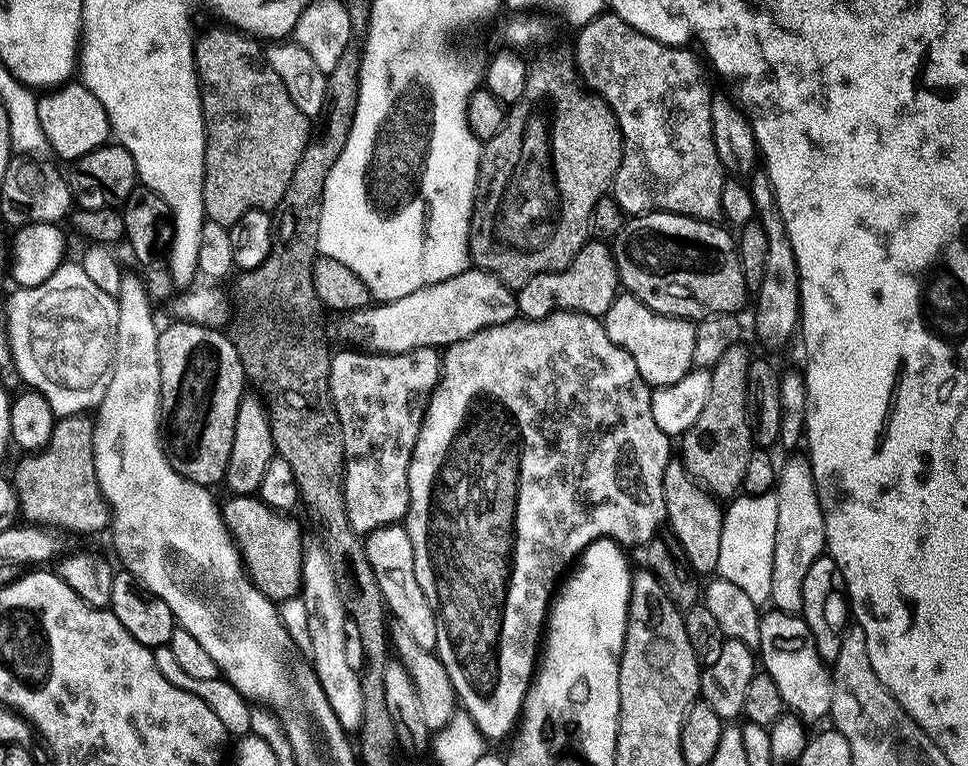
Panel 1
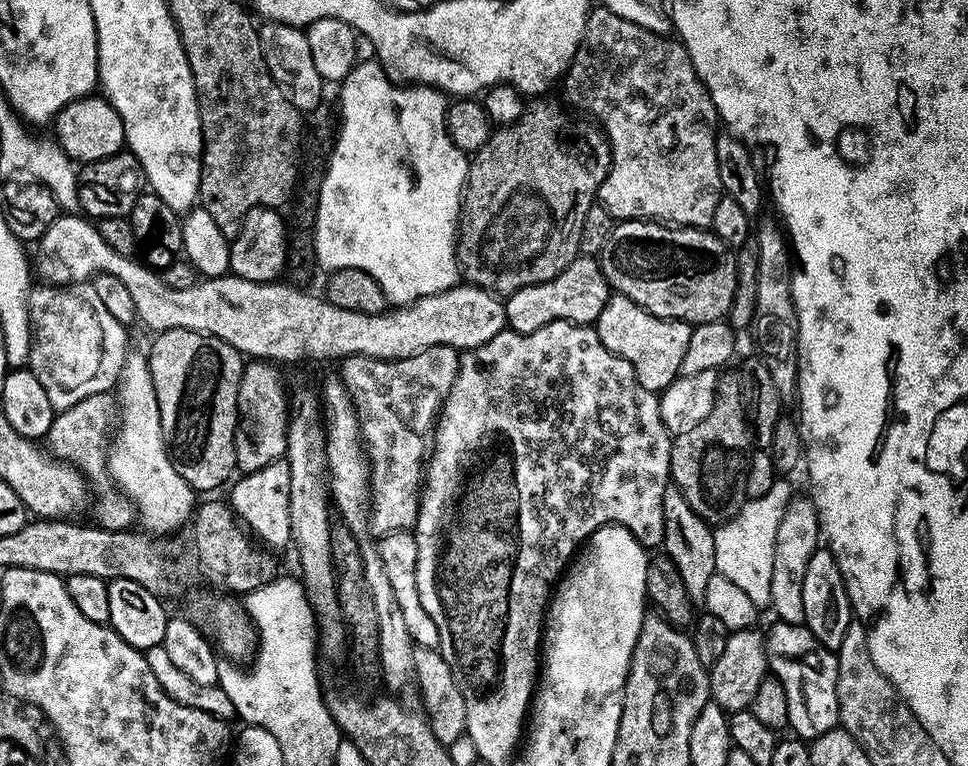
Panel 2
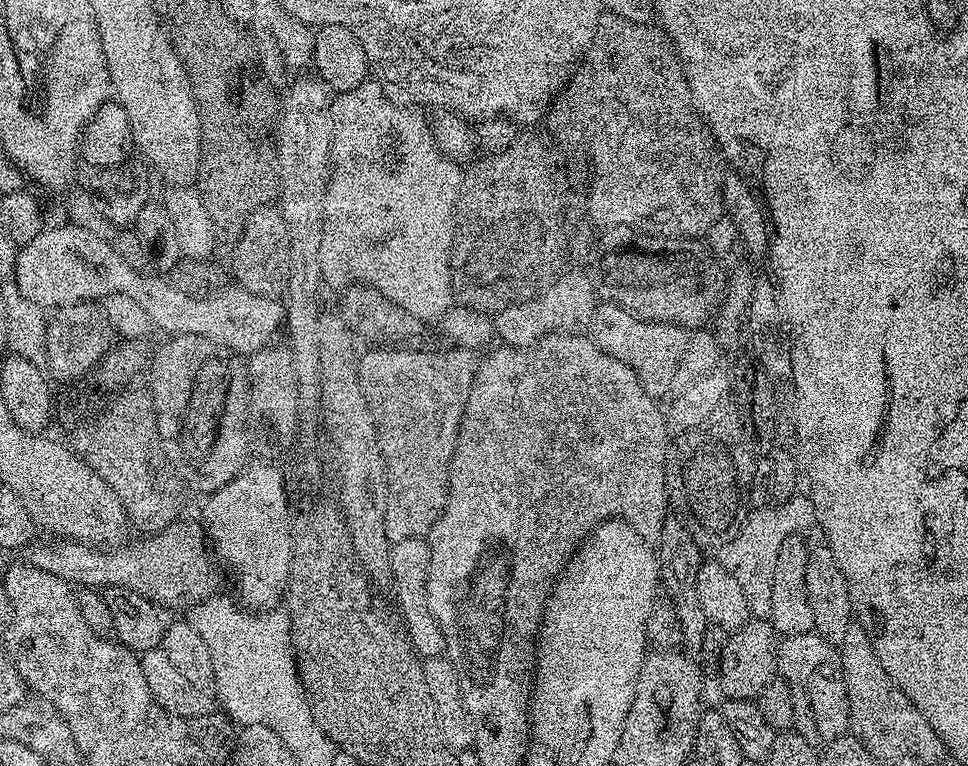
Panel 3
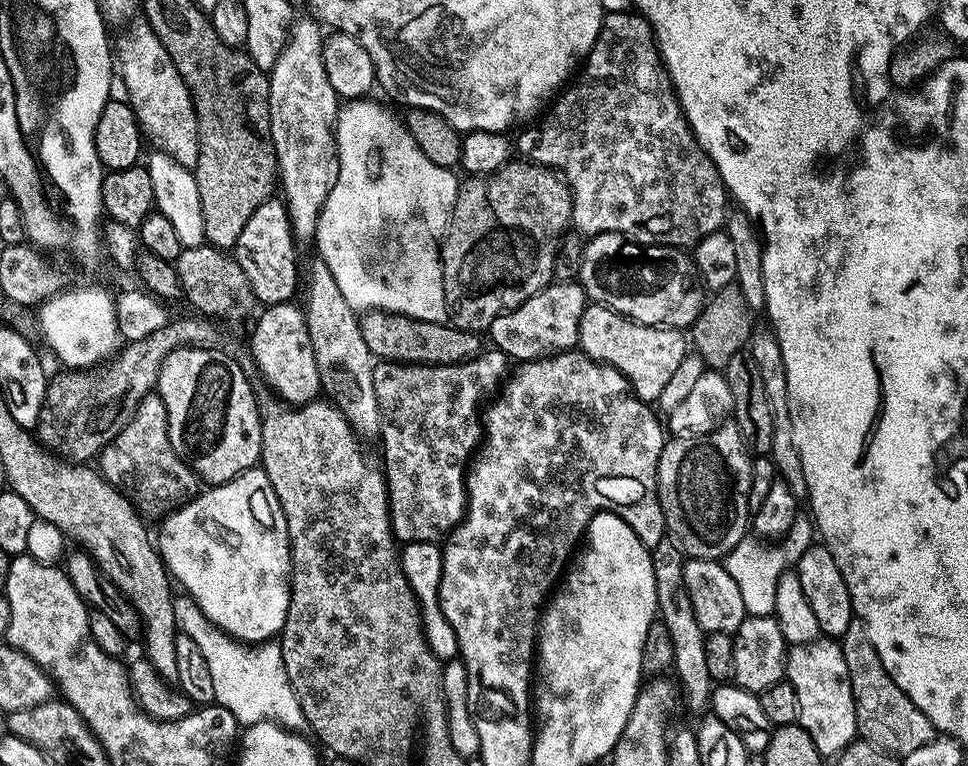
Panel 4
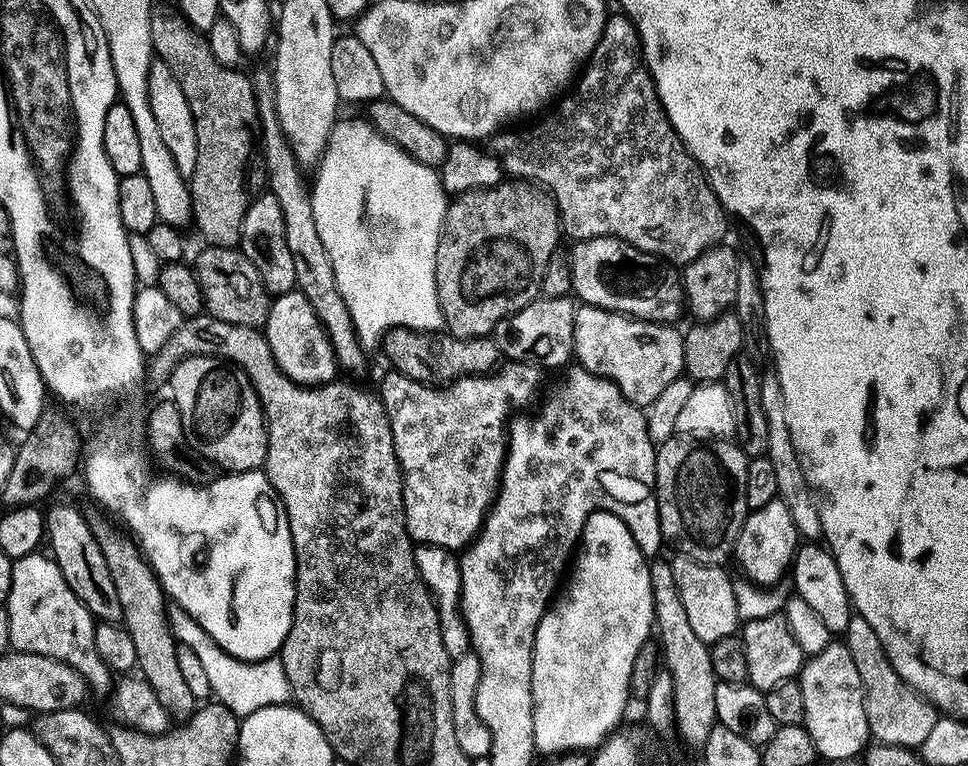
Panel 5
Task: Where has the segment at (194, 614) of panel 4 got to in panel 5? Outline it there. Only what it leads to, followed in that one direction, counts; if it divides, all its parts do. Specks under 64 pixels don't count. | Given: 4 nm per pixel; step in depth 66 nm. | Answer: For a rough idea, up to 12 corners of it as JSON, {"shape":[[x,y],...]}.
{"shape":[[169,603],[177,643],[201,660],[215,699],[238,717],[291,701],[278,658],[226,654]]}

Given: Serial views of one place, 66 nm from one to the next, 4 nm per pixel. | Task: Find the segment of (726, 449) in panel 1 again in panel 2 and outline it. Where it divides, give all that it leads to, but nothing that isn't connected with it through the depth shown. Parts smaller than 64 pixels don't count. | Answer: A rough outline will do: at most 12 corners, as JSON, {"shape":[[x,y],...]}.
{"shape":[[735,375],[720,381],[710,418],[675,437],[672,479],[698,502],[698,458],[706,446],[728,460],[754,440]]}

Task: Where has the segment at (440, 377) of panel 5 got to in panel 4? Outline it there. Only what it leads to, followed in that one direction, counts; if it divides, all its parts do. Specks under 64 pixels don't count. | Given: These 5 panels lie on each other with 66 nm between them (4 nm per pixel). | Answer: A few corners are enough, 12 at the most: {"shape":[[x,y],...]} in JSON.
{"shape":[[390,312],[361,319],[377,361],[464,364],[481,337]]}

